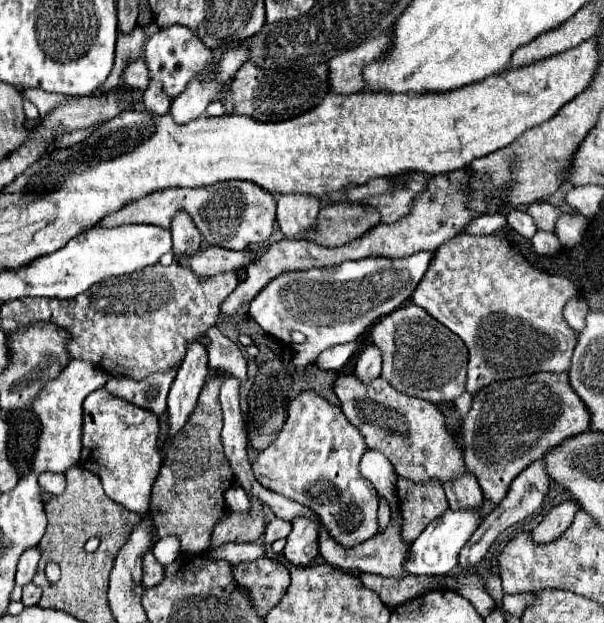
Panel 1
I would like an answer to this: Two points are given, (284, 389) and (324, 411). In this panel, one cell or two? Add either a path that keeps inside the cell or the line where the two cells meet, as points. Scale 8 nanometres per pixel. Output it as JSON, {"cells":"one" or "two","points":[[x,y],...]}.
{"cells":"two","points":[[256,452],[267,448],[278,437],[284,424],[286,424],[288,406],[298,394],[302,392],[315,392],[328,402],[339,405]]}

